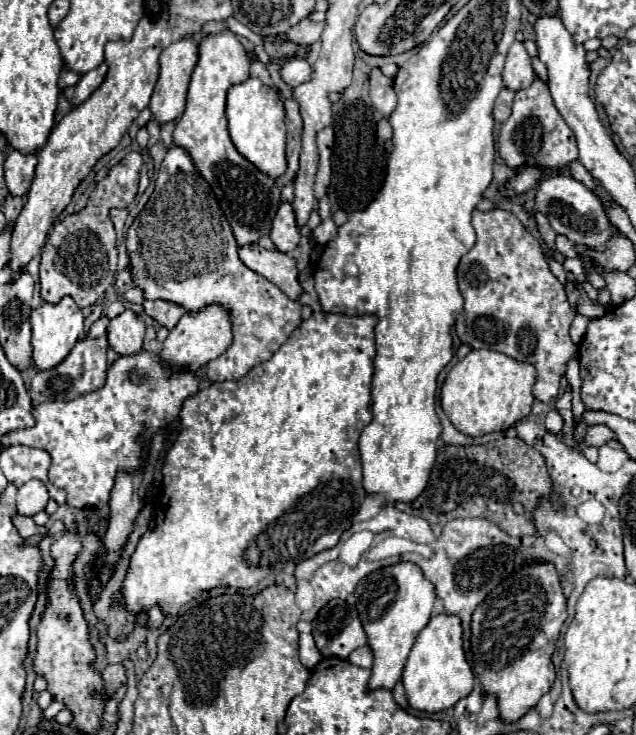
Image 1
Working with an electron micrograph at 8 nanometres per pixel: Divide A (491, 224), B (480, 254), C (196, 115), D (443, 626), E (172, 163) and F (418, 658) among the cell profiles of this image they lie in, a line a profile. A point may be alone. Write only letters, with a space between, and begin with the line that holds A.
A B
C
D F
E

